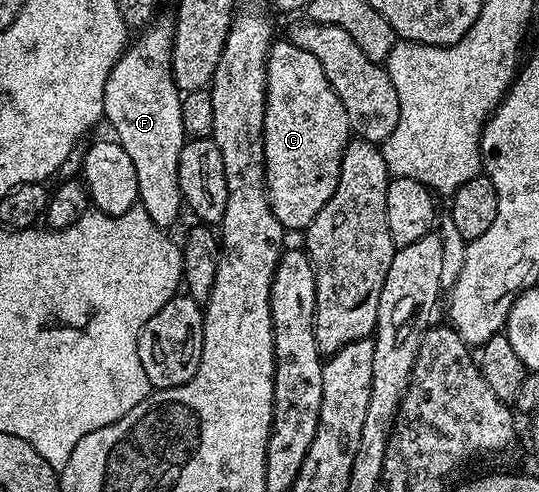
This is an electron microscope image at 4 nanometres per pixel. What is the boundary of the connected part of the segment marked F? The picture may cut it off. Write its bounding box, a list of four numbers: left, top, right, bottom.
[104,18,188,229]

